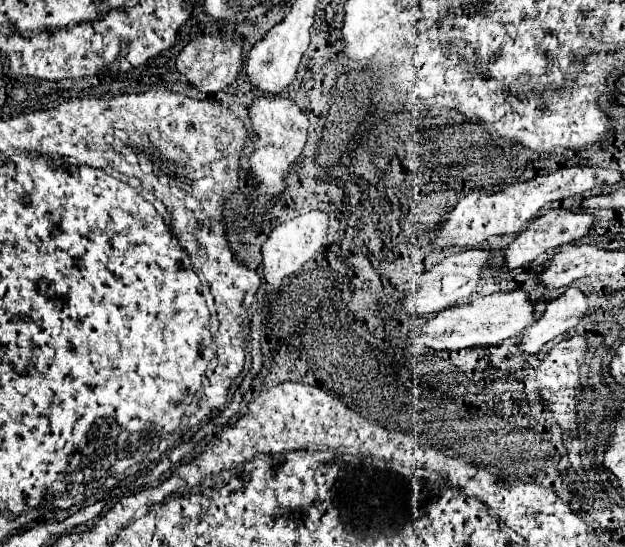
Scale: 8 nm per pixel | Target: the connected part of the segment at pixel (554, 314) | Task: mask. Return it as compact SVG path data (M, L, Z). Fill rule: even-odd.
M576 287L566 289L559 297L543 298L536 307L536 323L530 323L530 327L526 327L520 335L508 337L496 345L502 347L502 351L524 351L526 355L538 355L543 360L550 347L570 339L567 332L574 329L578 321L586 315L586 301L588 301L588 295Z

